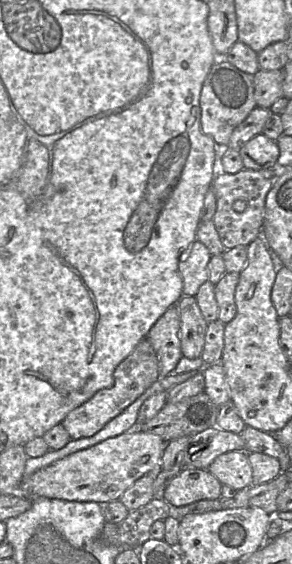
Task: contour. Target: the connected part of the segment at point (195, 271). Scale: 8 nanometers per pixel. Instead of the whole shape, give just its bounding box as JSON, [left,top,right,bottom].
[179,240,212,296]

